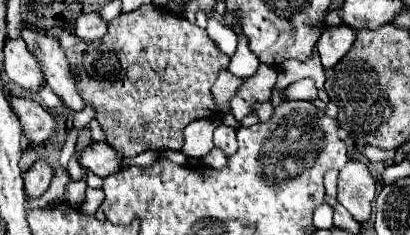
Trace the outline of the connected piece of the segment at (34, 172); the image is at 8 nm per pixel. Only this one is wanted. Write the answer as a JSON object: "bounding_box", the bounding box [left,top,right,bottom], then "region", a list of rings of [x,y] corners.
{"bounding_box":[23,160,55,198],"region":[[[37,160],[25,174],[23,174],[23,180],[25,180],[25,186],[27,186],[27,196],[31,198],[39,198],[51,184],[53,180],[53,172],[55,168],[47,162],[47,160]]]}

